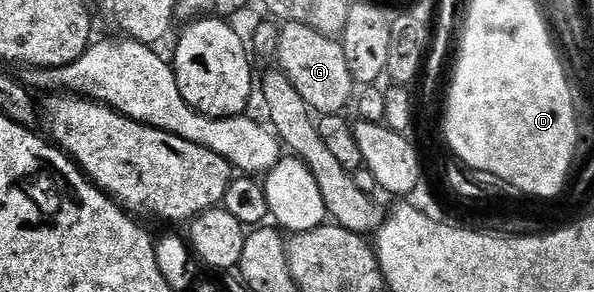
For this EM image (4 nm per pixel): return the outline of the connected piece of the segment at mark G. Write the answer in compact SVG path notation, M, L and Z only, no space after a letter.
M287 22L279 29L277 60L282 73L292 80L292 84L296 84L296 92L304 96L311 111L319 115L342 114L349 102L351 105L356 94L356 83L348 70L348 60L337 37L316 32L308 28L308 24Z

